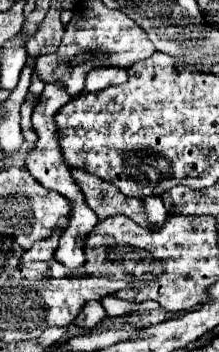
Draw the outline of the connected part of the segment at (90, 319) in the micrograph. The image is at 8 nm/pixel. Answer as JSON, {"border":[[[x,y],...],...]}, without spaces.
{"border":[[[87,302],[85,306],[83,306],[83,310],[81,310],[81,314],[75,318],[75,326],[85,326],[85,328],[93,328],[93,326],[97,326],[103,318],[105,318],[107,314],[105,314],[105,310],[103,310],[103,306],[99,304],[99,302]]]}

